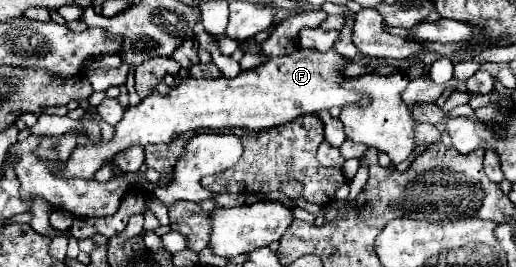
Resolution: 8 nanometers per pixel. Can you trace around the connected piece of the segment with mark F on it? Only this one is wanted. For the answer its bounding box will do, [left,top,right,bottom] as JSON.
[62,50,366,178]

